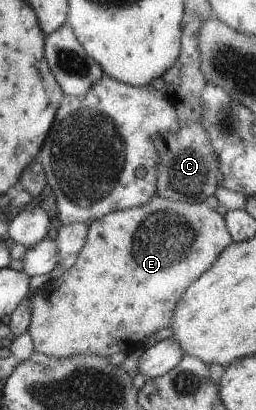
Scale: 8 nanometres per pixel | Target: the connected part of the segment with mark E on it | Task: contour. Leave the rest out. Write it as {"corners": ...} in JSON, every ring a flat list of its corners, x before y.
{"corners":[[152,197,149,203,145,205,109,212,89,224,86,242,83,249,79,252,77,261,69,269,63,271,61,275,51,277,43,286,37,288,34,291,34,296,30,300,32,318,28,331,32,335,35,352,44,353,49,357,64,358,71,357,71,355,75,354,90,353,111,356,113,353,119,351,126,351,129,355,137,349,143,348,143,341,145,339,151,338,152,335,160,329,172,325,174,309,177,307,177,302,181,299,185,290,198,277,201,277,203,273,213,265,213,262,219,257,219,254,233,242,225,225,224,217,221,216,217,210,209,207,206,201,185,203,171,201,171,199,163,199,163,197]]}

